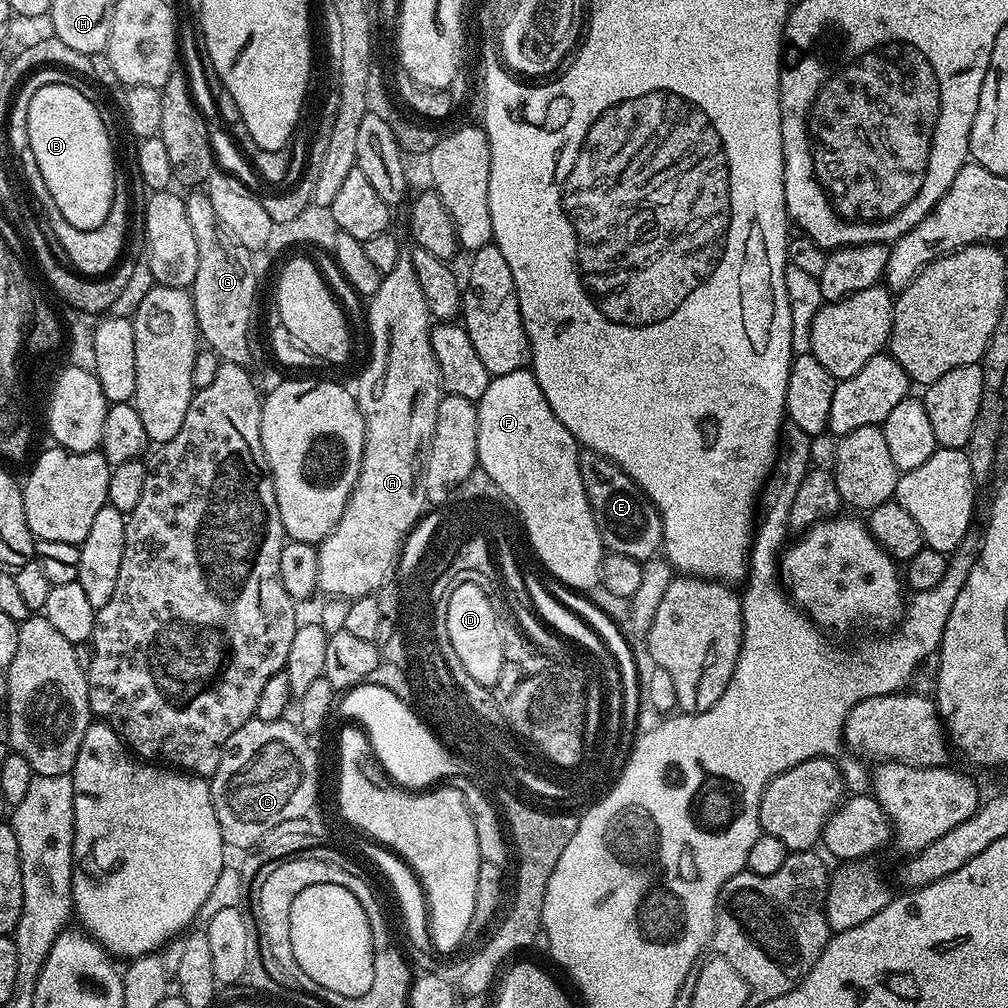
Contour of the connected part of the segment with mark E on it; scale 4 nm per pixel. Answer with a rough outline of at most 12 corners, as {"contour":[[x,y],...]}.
{"contour":[[602,454],[576,461],[605,549],[641,562],[664,543],[658,510]]}

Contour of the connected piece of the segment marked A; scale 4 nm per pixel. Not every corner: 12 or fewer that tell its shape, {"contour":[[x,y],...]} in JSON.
{"contour":[[401,247],[367,301],[358,482],[320,541],[317,589],[389,583],[426,508],[442,399]]}

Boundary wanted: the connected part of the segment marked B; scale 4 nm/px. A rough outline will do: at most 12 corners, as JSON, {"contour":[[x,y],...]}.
{"contour":[[73,85],[42,86],[28,151],[64,217],[106,210],[110,139]]}

